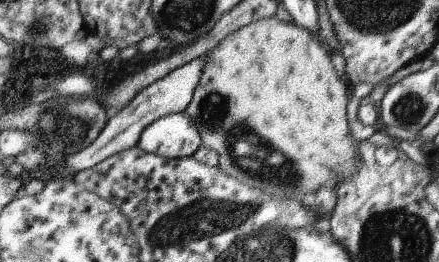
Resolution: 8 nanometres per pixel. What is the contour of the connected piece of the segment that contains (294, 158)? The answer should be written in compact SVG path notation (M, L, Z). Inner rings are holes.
M262 18L228 34L209 50L200 80L183 111L198 131L201 150L216 152L216 167L224 174L238 178L244 184L258 183L260 188L275 197L301 201L301 196L316 192L318 188L334 188L358 172L360 160L356 156L356 142L349 134L346 120L346 92L349 88L344 77L338 76L330 63L328 46L310 36L309 30L296 26L294 21ZM258 140L266 144L266 148L276 151L270 155L270 150L257 146Z

